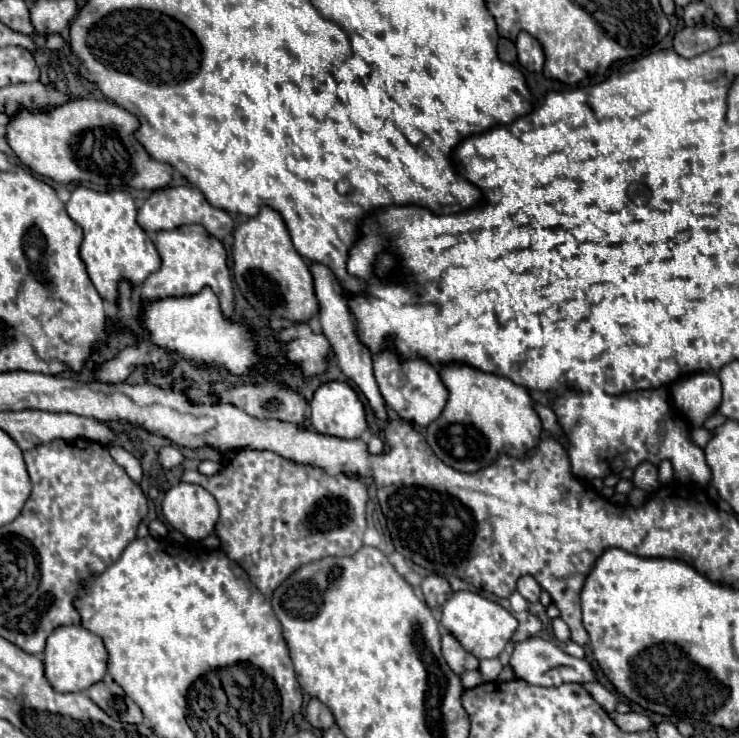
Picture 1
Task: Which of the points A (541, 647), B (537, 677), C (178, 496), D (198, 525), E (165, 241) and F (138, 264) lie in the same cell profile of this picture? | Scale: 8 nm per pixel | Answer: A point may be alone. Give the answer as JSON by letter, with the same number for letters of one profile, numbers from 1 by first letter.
{"A":1,"B":1,"C":2,"D":2,"E":3,"F":4}

